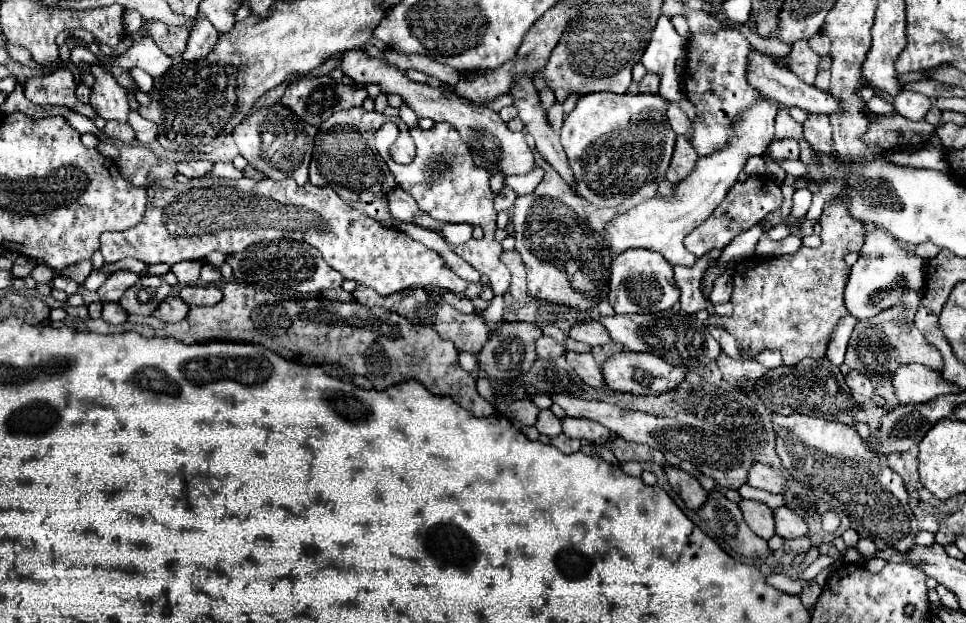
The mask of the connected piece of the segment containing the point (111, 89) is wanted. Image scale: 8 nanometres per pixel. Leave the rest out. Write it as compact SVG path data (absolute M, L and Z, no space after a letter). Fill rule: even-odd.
M93 65L91 71L95 75L95 85L91 87L89 103L93 105L97 115L103 117L105 121L125 123L129 115L127 93L123 91L123 87L119 87L119 83L105 69Z

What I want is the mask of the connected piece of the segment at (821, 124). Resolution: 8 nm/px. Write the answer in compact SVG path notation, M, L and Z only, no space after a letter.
M809 115L803 123L803 135L817 155L833 153L833 127L827 115Z

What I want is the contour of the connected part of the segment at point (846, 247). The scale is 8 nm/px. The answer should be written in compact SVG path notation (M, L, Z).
M841 197L829 203L821 213L819 223L823 231L821 231L821 245L817 249L801 247L795 255L781 255L773 259L749 257L735 265L733 295L731 295L733 315L731 317L715 315L715 317L709 317L707 323L729 331L737 339L743 359L751 359L755 353L763 349L779 349L783 355L783 365L797 365L805 357L825 357L831 333L835 331L839 319L847 315L843 291L849 279L849 267L845 265L843 257L845 253L859 251L859 247L863 245L865 231L863 231L863 223L849 213L847 197Z

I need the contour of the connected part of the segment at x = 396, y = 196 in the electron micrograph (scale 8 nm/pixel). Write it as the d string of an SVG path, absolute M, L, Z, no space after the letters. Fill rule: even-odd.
M403 189L391 191L391 213L403 223L413 223L417 215L423 215L415 199L411 199L411 195L407 195Z

